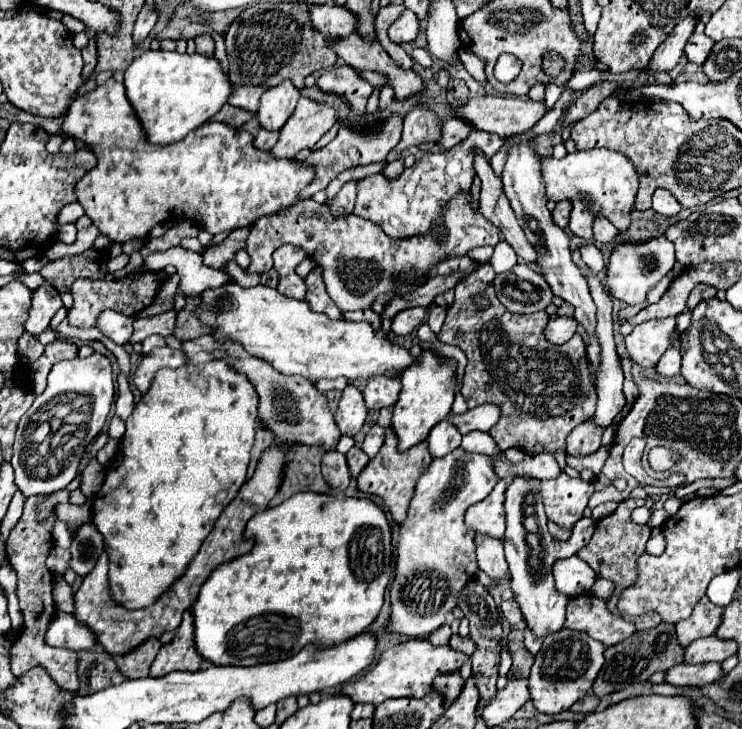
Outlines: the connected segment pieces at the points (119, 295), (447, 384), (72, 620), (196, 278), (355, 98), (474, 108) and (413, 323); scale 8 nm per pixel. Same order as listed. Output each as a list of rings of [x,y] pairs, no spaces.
[[[135,272],[135,274],[129,274],[125,278],[103,278],[103,280],[89,280],[89,278],[77,278],[75,284],[71,286],[71,296],[73,296],[73,306],[69,310],[69,324],[71,326],[77,326],[77,328],[91,328],[95,326],[95,320],[99,316],[99,312],[103,310],[117,310],[121,314],[127,314],[127,316],[135,316],[139,314],[141,310],[145,310],[153,296],[157,294],[157,288],[159,288],[159,282],[161,282],[163,276],[159,274],[153,274],[153,272]]]
[[[425,348],[419,354],[417,362],[405,368],[405,372],[401,374],[401,380],[403,380],[403,388],[393,408],[391,426],[399,438],[399,448],[407,450],[419,444],[421,440],[425,440],[429,436],[429,430],[451,414],[455,388],[457,388],[457,360]]]
[[[57,610],[53,622],[47,630],[45,642],[51,646],[61,646],[61,648],[81,652],[81,650],[95,648],[97,636],[93,636],[93,632],[89,632],[89,628],[77,624],[77,618],[73,614]]]
[[[175,246],[175,248],[169,248],[165,252],[149,254],[145,258],[145,264],[151,270],[175,266],[175,270],[181,278],[179,288],[183,290],[185,296],[195,296],[205,288],[217,288],[217,286],[231,280],[229,274],[213,272],[213,268],[203,264],[203,258],[197,252],[185,250],[183,246]]]
[[[347,64],[339,68],[333,66],[331,70],[327,70],[327,74],[323,74],[317,80],[317,86],[347,98],[347,102],[353,106],[357,114],[365,112],[367,98],[373,92],[373,86],[365,78],[361,78],[361,74],[355,68],[349,68]]]
[[[479,96],[479,98],[471,98],[465,106],[461,106],[461,110],[457,110],[457,116],[465,118],[467,122],[471,122],[477,130],[485,130],[503,138],[509,138],[513,134],[523,134],[529,128],[533,128],[533,124],[537,124],[547,112],[545,100],[527,100],[527,98],[509,98],[509,96]]]
[[[409,308],[409,310],[399,312],[399,314],[393,318],[393,326],[391,326],[393,334],[397,334],[397,336],[407,336],[407,334],[411,334],[411,332],[425,320],[427,312],[429,312],[429,308]]]

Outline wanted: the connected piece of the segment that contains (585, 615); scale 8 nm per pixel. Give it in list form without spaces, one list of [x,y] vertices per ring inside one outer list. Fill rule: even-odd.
[[[577,596],[569,600],[565,628],[583,630],[605,646],[619,644],[635,632],[635,626],[631,622],[613,616],[605,604],[591,604],[585,599],[585,596]]]

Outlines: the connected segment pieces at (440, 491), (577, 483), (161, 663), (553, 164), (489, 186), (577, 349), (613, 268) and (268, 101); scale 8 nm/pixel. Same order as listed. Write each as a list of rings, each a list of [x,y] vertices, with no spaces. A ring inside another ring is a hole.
[[[455,448],[443,458],[431,462],[425,474],[415,486],[415,496],[409,504],[409,514],[401,524],[401,538],[397,544],[397,576],[391,584],[391,632],[401,632],[415,638],[425,638],[441,624],[445,624],[447,612],[457,604],[457,596],[463,586],[475,576],[477,558],[475,558],[475,532],[463,526],[465,510],[489,496],[489,492],[499,482],[499,476],[493,468],[493,460],[483,454],[469,454],[463,448]]]
[[[564,472],[555,479],[541,480],[541,498],[547,518],[571,530],[583,516],[583,510],[594,491],[593,482],[572,478]]]
[[[185,610],[183,622],[177,628],[175,638],[161,646],[159,654],[155,656],[149,674],[153,678],[165,676],[169,672],[175,670],[199,670],[201,668],[201,656],[197,656],[195,648],[193,648],[193,610]]]
[[[593,148],[585,152],[573,152],[565,158],[557,160],[553,156],[543,158],[541,162],[541,174],[547,186],[547,198],[561,202],[571,200],[571,220],[569,230],[575,236],[581,236],[585,240],[593,240],[593,218],[595,214],[603,214],[613,222],[617,230],[625,230],[629,226],[629,214],[633,208],[633,200],[639,188],[639,178],[633,168],[633,164],[619,152],[607,150],[607,148]]]
[[[477,152],[475,156],[475,172],[481,178],[481,212],[487,220],[491,220],[497,228],[501,228],[505,242],[509,242],[517,256],[529,262],[535,262],[535,250],[527,242],[517,218],[513,216],[513,208],[503,192],[501,178],[493,172],[491,162]]]
[[[481,264],[479,270],[469,274],[455,288],[455,302],[447,310],[447,320],[437,334],[441,342],[459,344],[459,348],[467,354],[467,366],[463,376],[461,394],[469,408],[493,402],[501,408],[501,420],[489,430],[501,450],[521,448],[527,454],[553,454],[555,450],[565,450],[565,440],[569,432],[581,424],[583,420],[593,416],[593,408],[597,404],[595,386],[589,380],[589,360],[585,356],[585,342],[579,334],[575,334],[567,344],[549,344],[545,340],[545,312],[537,314],[511,314],[493,292],[495,272],[491,264]],[[473,296],[485,296],[489,300],[489,308],[477,308],[473,304]]]
[[[665,236],[659,238],[651,238],[647,242],[623,242],[617,244],[609,256],[609,266],[607,266],[607,276],[605,276],[605,284],[609,288],[609,294],[619,300],[625,302],[629,306],[635,304],[643,304],[647,302],[647,292],[659,284],[661,278],[667,276],[667,272],[671,272],[675,264],[675,250],[673,250],[673,242],[669,242]],[[645,260],[655,260],[655,264],[649,268],[645,264]]]
[[[283,80],[283,84],[269,88],[269,92],[261,96],[261,106],[257,110],[259,124],[267,130],[281,130],[293,114],[299,96],[301,90],[295,84],[291,84],[291,80]]]

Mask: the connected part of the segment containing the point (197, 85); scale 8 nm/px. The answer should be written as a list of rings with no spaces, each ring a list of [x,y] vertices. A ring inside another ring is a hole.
[[[145,50],[125,70],[127,98],[133,104],[147,140],[153,144],[171,144],[183,140],[191,130],[213,118],[233,94],[231,80],[215,56],[179,54],[163,50]]]

